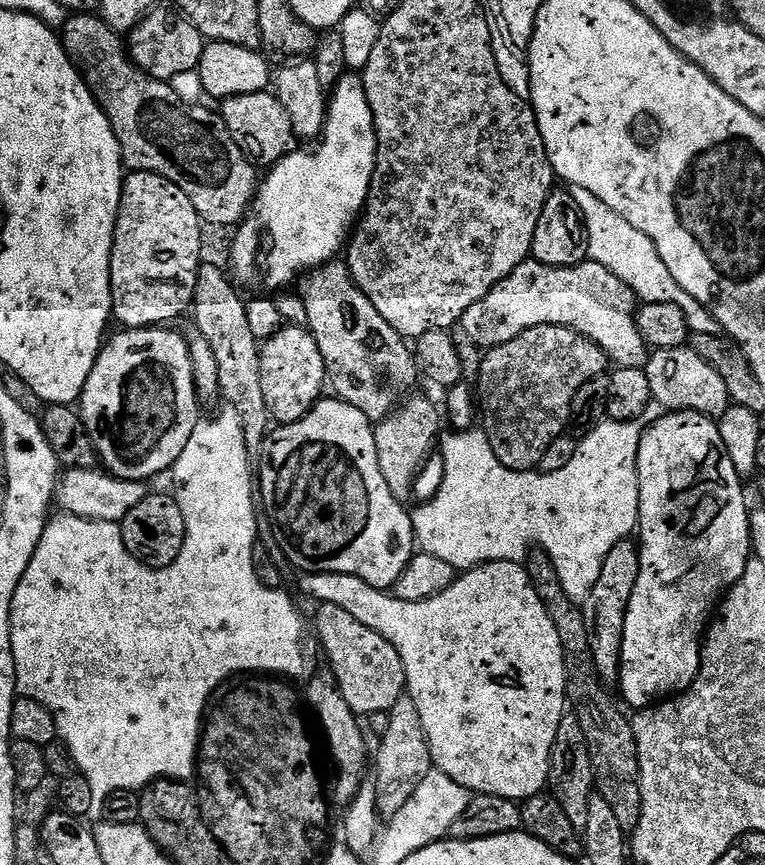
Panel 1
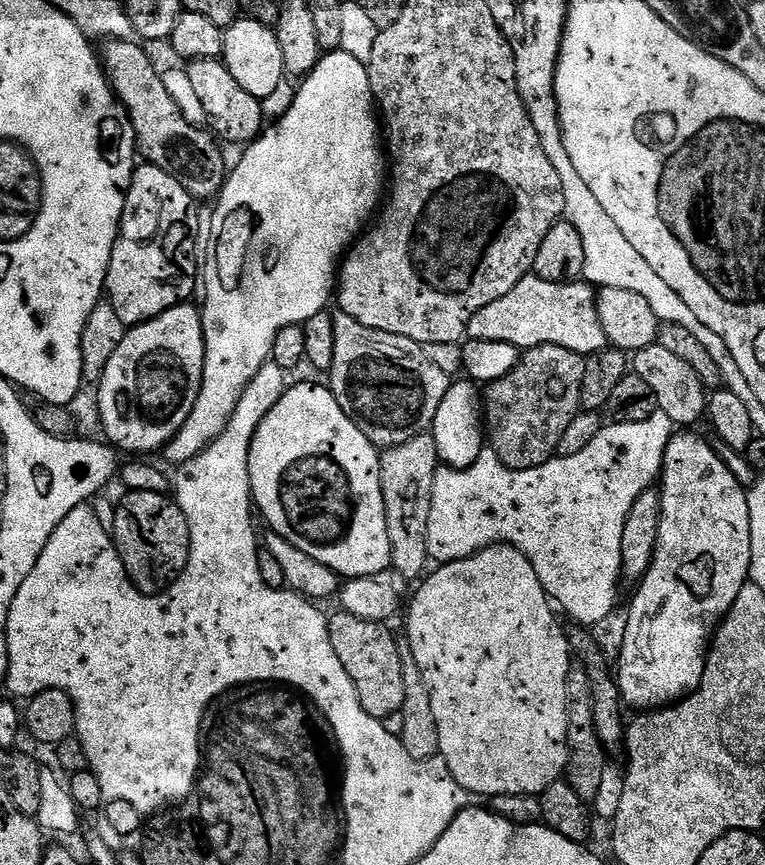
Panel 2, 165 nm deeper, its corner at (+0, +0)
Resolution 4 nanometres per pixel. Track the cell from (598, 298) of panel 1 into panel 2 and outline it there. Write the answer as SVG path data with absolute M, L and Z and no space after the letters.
M535 274L523 276L510 294L502 294L498 302L482 306L482 310L470 318L467 339L506 342L521 350L553 344L590 357L609 347L606 330L602 330L602 321L598 318L596 294L597 289L587 282L559 284L546 282Z

